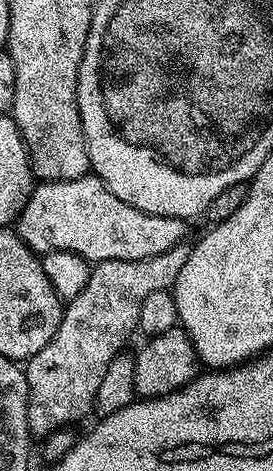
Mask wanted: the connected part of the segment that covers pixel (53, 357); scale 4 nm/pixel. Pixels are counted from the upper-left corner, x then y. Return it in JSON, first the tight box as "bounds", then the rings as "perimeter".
{"bounds":[26,242,191,438],"perimeter":[[[184,242],[173,246],[165,254],[157,254],[144,260],[101,260],[91,269],[89,282],[85,282],[85,290],[77,294],[63,309],[61,326],[57,326],[57,334],[37,355],[26,361],[27,373],[27,417],[32,437],[46,438],[52,432],[64,429],[73,420],[79,420],[86,412],[90,413],[95,406],[97,390],[105,378],[105,370],[109,370],[109,362],[124,351],[123,343],[139,327],[141,302],[153,290],[168,290],[178,281],[181,266],[189,259],[191,244]]]}

